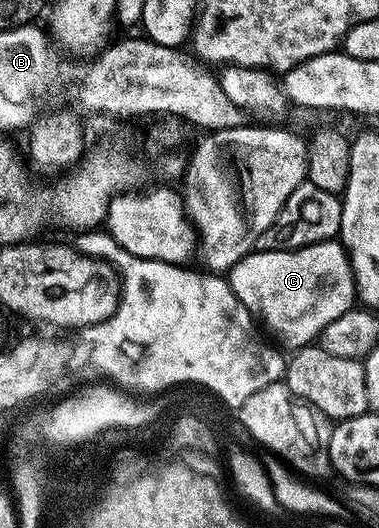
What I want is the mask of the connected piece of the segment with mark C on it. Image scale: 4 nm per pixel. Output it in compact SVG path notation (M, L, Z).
M336 240L297 250L256 250L238 260L226 277L253 319L261 318L291 348L315 343L326 324L334 324L357 301L348 254Z

